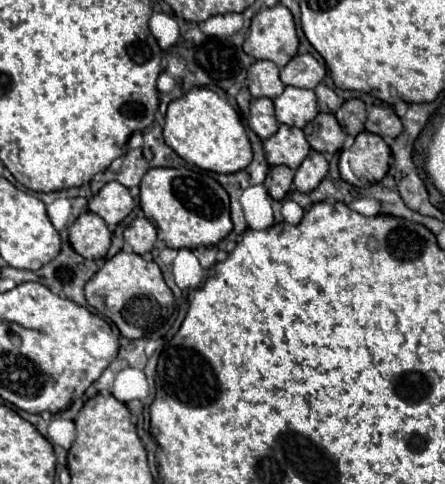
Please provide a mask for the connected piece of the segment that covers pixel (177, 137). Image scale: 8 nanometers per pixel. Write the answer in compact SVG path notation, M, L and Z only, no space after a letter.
M216 85L194 87L168 105L164 141L186 163L214 173L236 173L252 161L252 149L240 117L238 103Z

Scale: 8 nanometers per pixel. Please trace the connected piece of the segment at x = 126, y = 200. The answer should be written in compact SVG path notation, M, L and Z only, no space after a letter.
M110 181L100 189L98 195L94 195L88 209L100 215L108 225L118 225L134 209L134 199L128 187L118 181Z

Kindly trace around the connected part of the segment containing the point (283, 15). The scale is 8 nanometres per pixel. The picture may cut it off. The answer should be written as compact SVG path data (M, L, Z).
M278 3L258 11L252 17L244 51L254 59L268 59L282 69L298 51L298 35L290 9Z

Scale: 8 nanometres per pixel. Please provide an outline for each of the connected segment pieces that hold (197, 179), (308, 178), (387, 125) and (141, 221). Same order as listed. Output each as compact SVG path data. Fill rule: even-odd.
M150 169L140 183L140 207L158 227L158 239L162 239L166 247L210 247L218 245L232 231L228 193L216 179L200 169Z
M310 151L304 163L296 169L294 187L302 193L308 193L318 187L318 183L324 179L326 173L328 173L328 161L324 159L324 155L318 151Z
M370 105L368 119L366 119L366 131L376 133L380 137L398 137L402 133L402 123L392 107Z
M138 217L124 229L124 239L138 255L144 255L156 243L156 227L146 217Z

